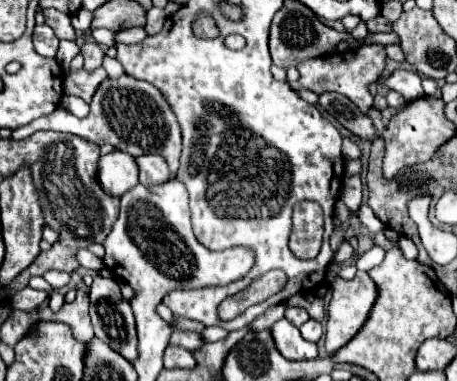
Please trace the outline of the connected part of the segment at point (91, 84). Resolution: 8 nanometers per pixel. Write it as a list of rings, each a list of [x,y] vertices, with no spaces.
[[[100,67],[96,71],[84,71],[80,69],[78,73],[66,73],[64,77],[64,93],[68,95],[78,95],[86,103],[90,103],[96,87],[106,79],[106,71]]]

